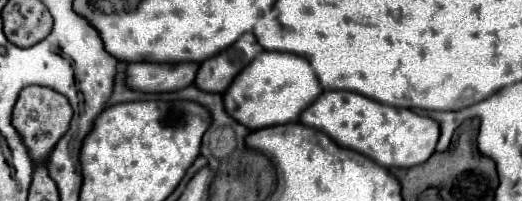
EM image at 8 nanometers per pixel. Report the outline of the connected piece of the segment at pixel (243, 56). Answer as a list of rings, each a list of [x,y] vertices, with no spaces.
[[[247,32],[231,48],[199,64],[195,86],[203,92],[225,92],[231,80],[261,52],[257,38]]]

